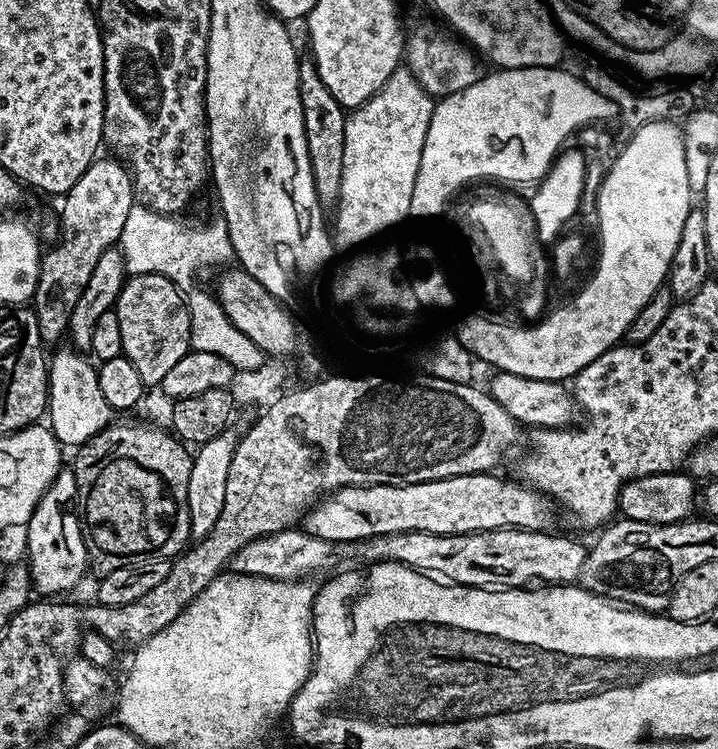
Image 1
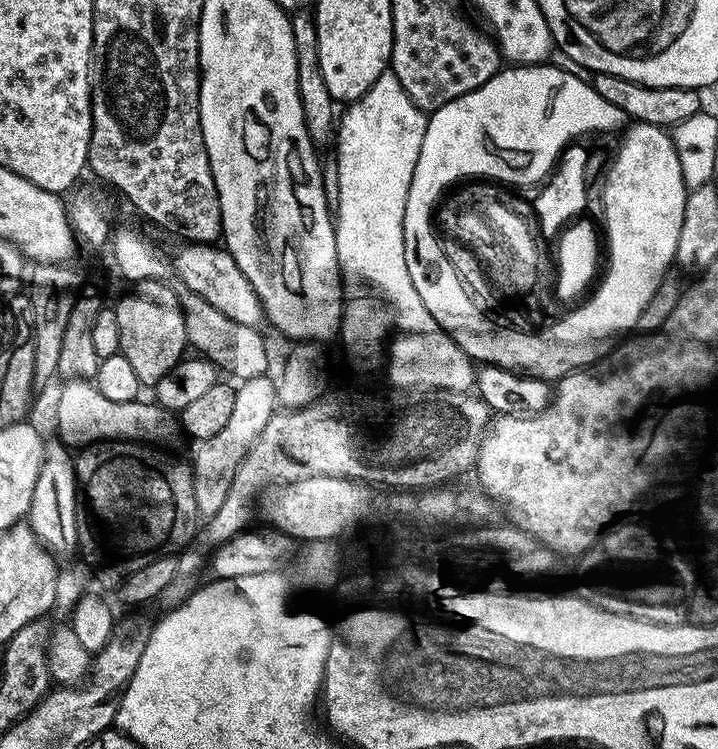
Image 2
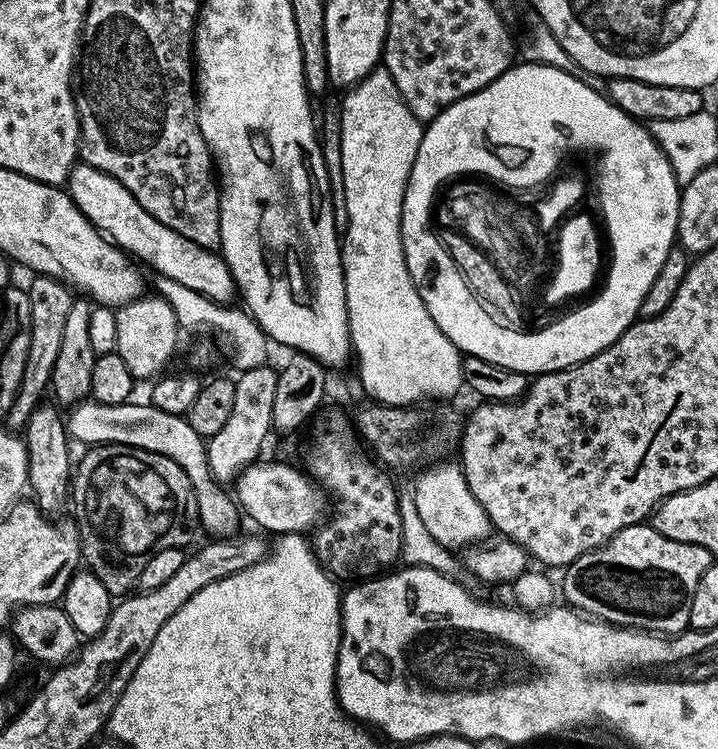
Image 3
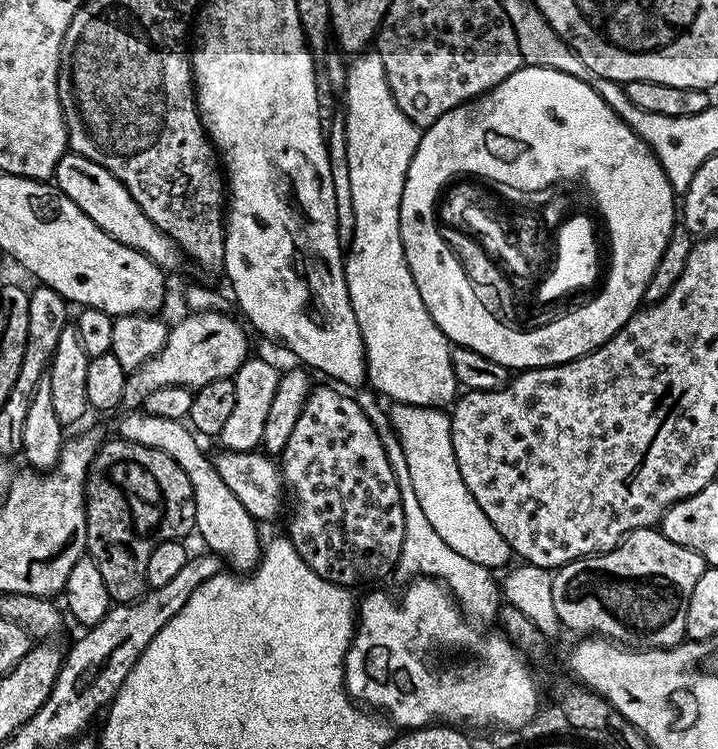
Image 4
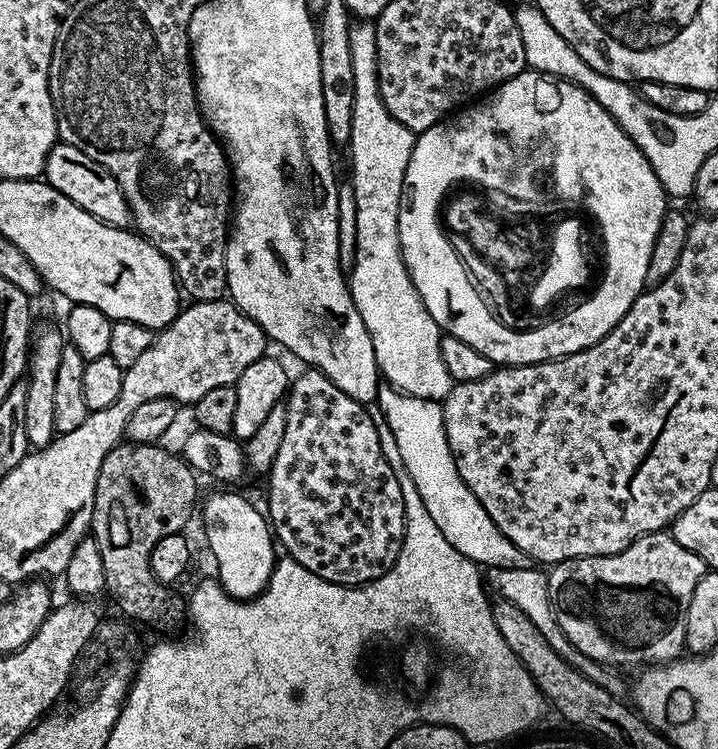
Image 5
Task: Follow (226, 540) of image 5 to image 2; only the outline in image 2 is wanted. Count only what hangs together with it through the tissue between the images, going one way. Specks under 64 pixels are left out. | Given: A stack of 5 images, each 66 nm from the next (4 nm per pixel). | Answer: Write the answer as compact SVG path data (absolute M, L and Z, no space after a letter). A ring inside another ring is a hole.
M69 379L65 384L68 385L56 400L56 428L60 431L59 439L69 446L96 446L101 442L147 442L164 446L168 436L181 435L177 417L155 402L110 402L110 398L102 398L92 380Z

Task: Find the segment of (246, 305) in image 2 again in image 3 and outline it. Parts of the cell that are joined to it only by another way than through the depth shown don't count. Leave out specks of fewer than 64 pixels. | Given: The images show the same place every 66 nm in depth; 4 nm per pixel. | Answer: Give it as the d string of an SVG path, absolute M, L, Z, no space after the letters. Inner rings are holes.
M77 162L68 173L66 191L92 227L99 228L117 248L124 249L141 265L149 264L157 277L178 282L178 286L186 286L186 290L194 290L216 304L228 306L237 299L236 283L219 251L198 246L198 242L182 238L182 234L170 230L170 226L162 226L162 222L158 222L154 214L142 210L138 198L110 174Z

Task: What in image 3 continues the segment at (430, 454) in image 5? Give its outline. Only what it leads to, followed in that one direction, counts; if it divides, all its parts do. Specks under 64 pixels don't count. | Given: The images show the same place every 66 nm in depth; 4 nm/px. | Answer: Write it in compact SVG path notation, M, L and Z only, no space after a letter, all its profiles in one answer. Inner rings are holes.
M437 462L423 469L417 476L420 477L416 480L414 495L418 514L422 514L422 523L426 525L426 530L434 534L434 538L442 547L463 550L469 544L479 544L493 535L490 518L474 498L459 463Z

